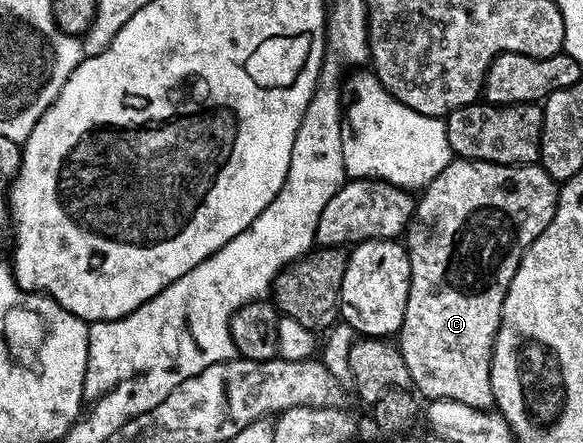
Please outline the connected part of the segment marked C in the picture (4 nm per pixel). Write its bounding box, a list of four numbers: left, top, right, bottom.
[397,159,560,409]

